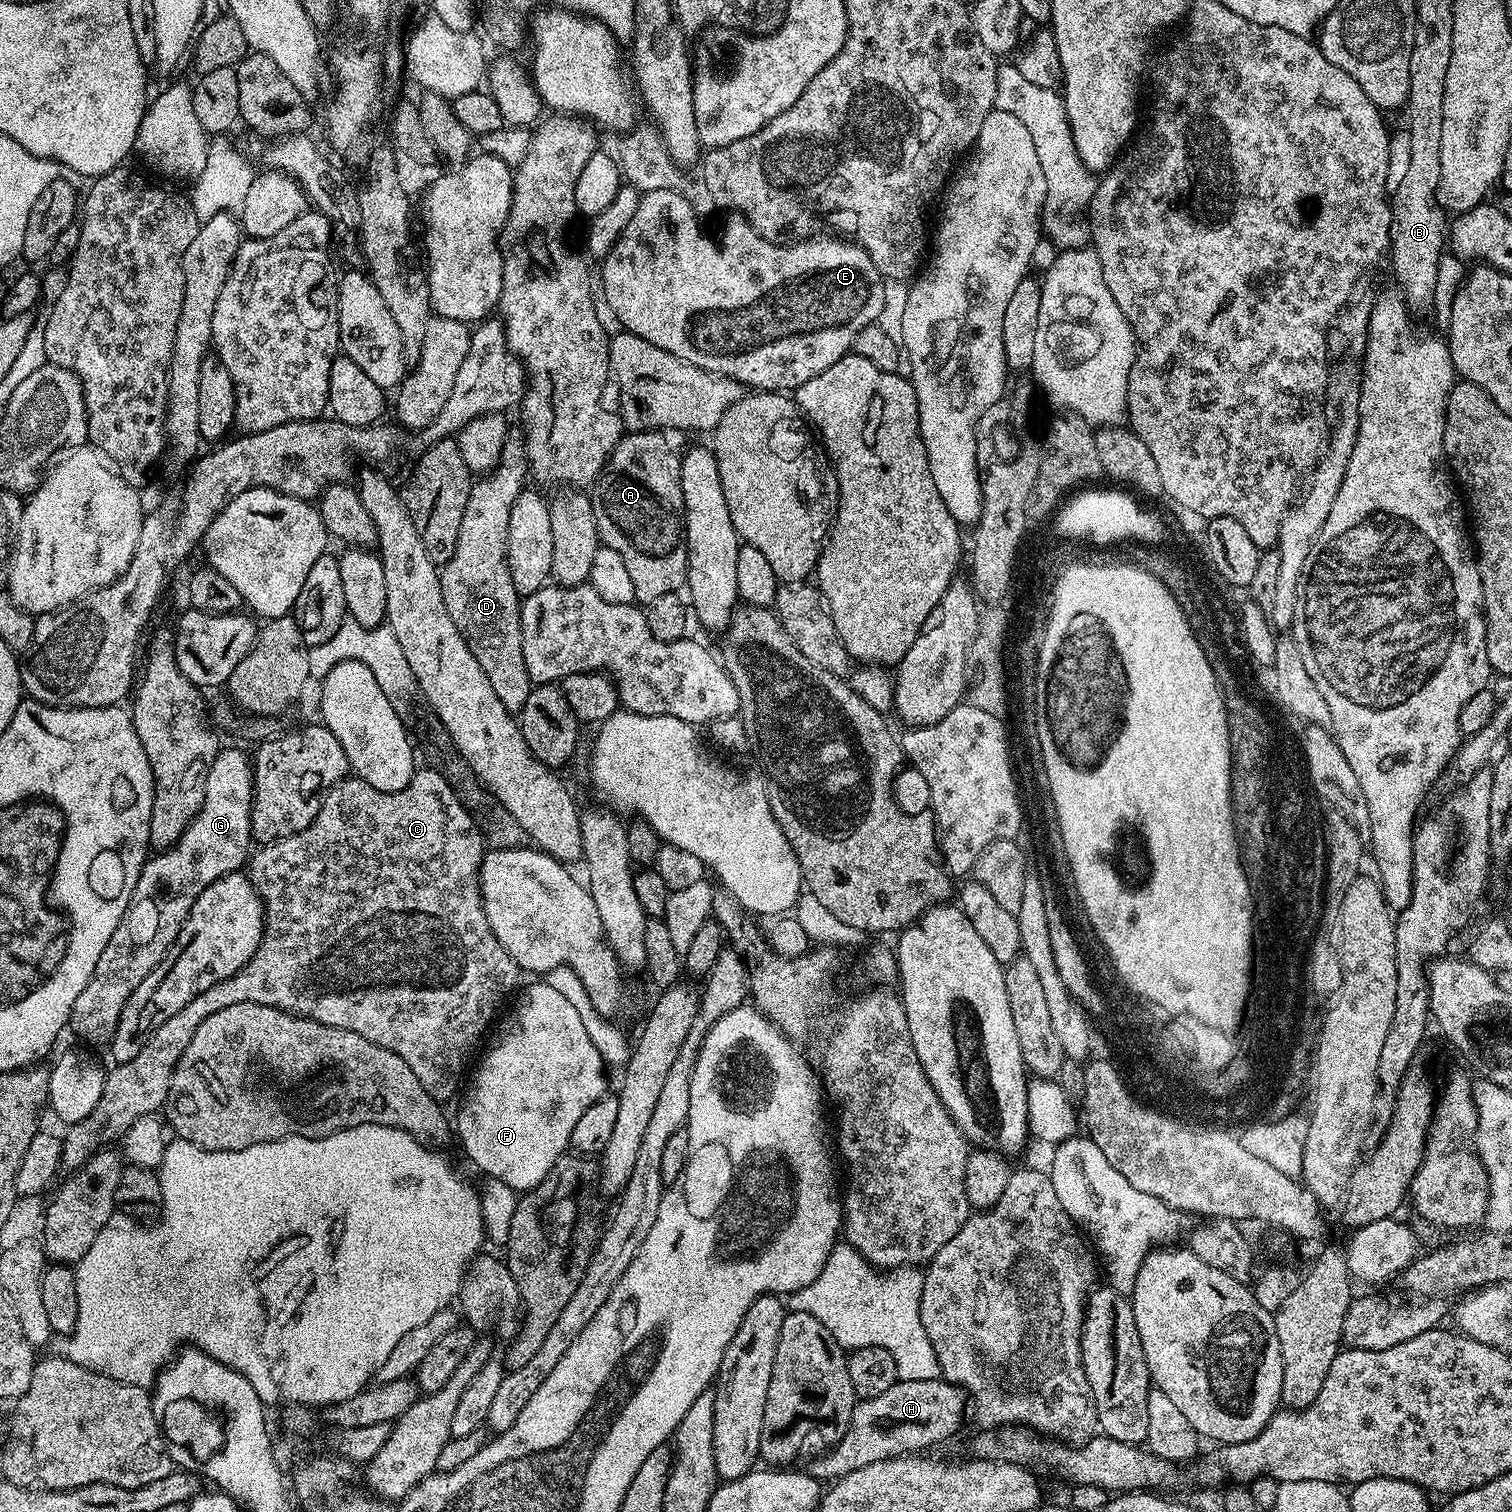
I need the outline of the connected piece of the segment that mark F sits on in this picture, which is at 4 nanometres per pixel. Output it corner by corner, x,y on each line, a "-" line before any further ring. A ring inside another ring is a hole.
547,982
532,984
522,992
512,1013
499,1021
500,1029
492,1040
492,1049
481,1058
456,1120
454,1116
454,1132
458,1140
460,1136
465,1154
484,1171
485,1177
500,1179
515,1190
536,1188
548,1177
548,1171
571,1145
578,1118
606,1092
606,1065
594,1042
590,1042
582,1014

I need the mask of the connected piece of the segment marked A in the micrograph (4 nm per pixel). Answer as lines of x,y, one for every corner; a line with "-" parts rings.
632,430
621,435
590,495
603,547
613,548
622,554
622,562
626,562
626,570
630,570
630,578
634,581
636,600
647,606
662,598
662,594
670,594
685,587
688,579
688,537
684,531
681,453
672,449
663,431
644,431

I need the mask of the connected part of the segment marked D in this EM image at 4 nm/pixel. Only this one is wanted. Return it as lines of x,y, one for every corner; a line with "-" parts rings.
515,438
505,440
499,464
473,483
470,498
466,504
466,514
462,518
456,549
440,572
440,585
450,618
454,618
469,650
474,654
474,658
478,658
478,666
486,670
486,678
490,678
490,686
494,686
498,698
502,698
502,706
506,706
513,714
520,713
522,706
526,706
526,698
530,698
534,687
531,678
528,677
522,646
522,626
520,625
522,596
512,585
512,575
508,565
510,506
514,506
514,498
518,498
518,494
525,491
524,479
529,479
529,476
528,451
523,443

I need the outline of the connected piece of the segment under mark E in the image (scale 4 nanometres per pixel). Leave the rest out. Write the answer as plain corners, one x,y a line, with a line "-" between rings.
658,189
643,193
638,202
638,210
634,210
634,218
630,218
630,224
626,226
626,230
622,230
618,242
602,261
604,269
601,270
600,276
598,272
598,280
599,283
600,280
604,283
604,300
608,303
609,310
620,319
621,329
633,332
635,336
642,337
646,342
674,354
674,358
682,358
702,370
713,372
715,376
729,376
731,380
736,380
752,390
791,393
806,382
810,382
810,378
822,374
822,370
830,370
834,362
849,355
852,340
858,334
858,330
879,321
880,310
884,305
885,281
874,266
874,262
870,262
864,248
855,242
847,244
844,240
809,238
789,244
775,244
759,236
743,216
732,214
729,217
720,232
720,241
711,240
704,233
705,225
691,209
683,191

